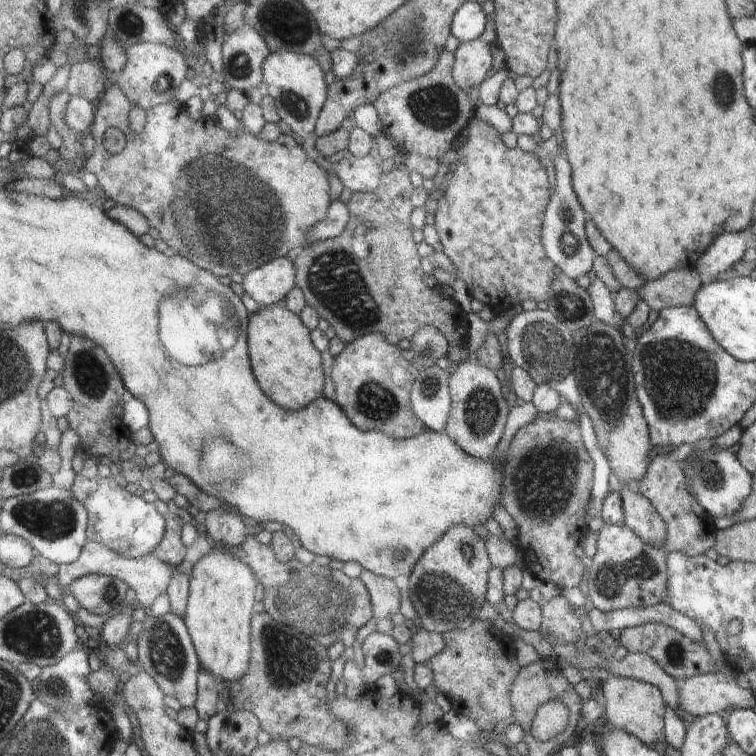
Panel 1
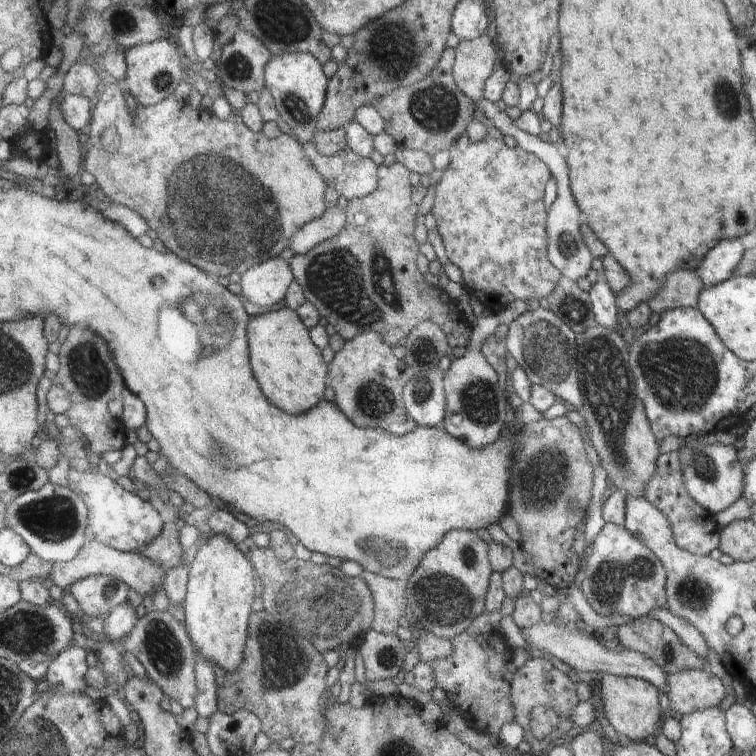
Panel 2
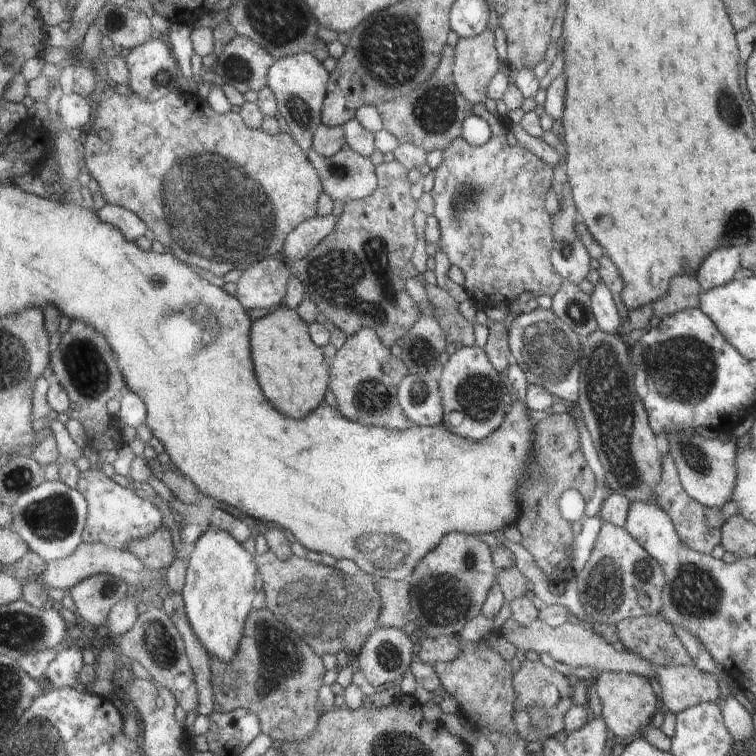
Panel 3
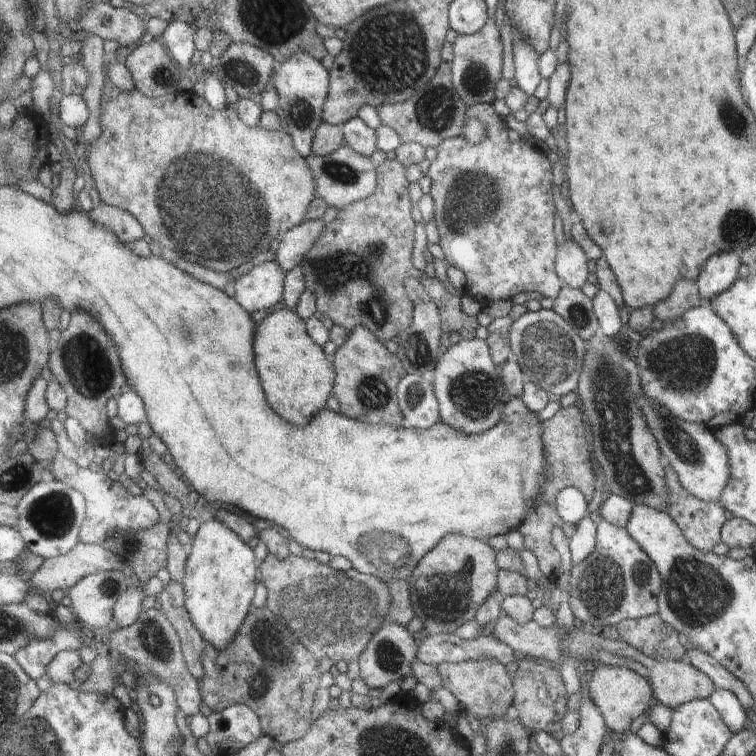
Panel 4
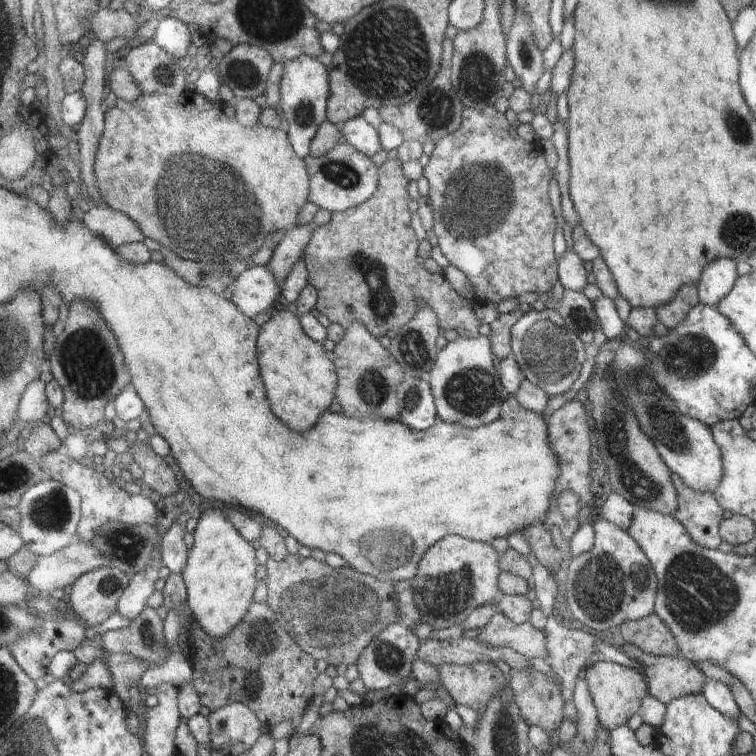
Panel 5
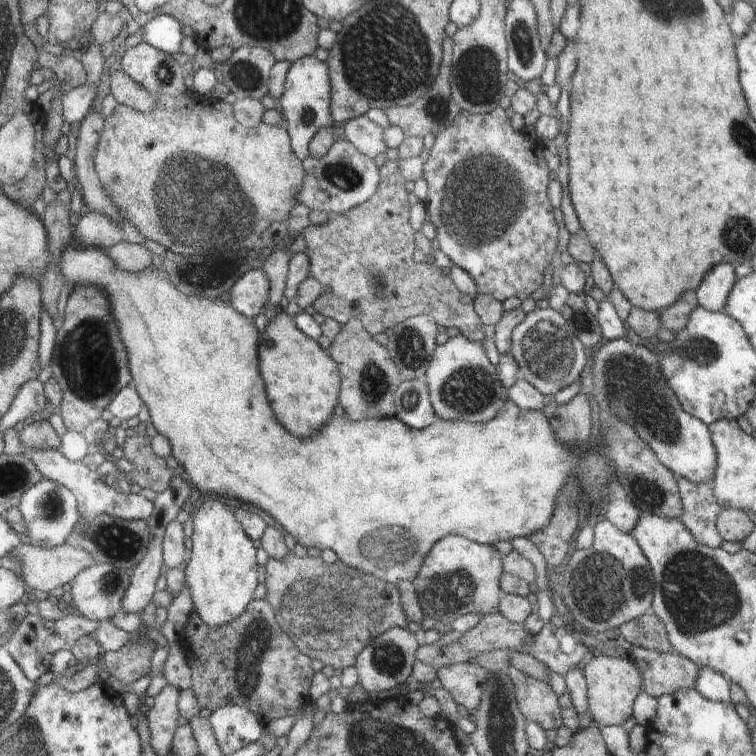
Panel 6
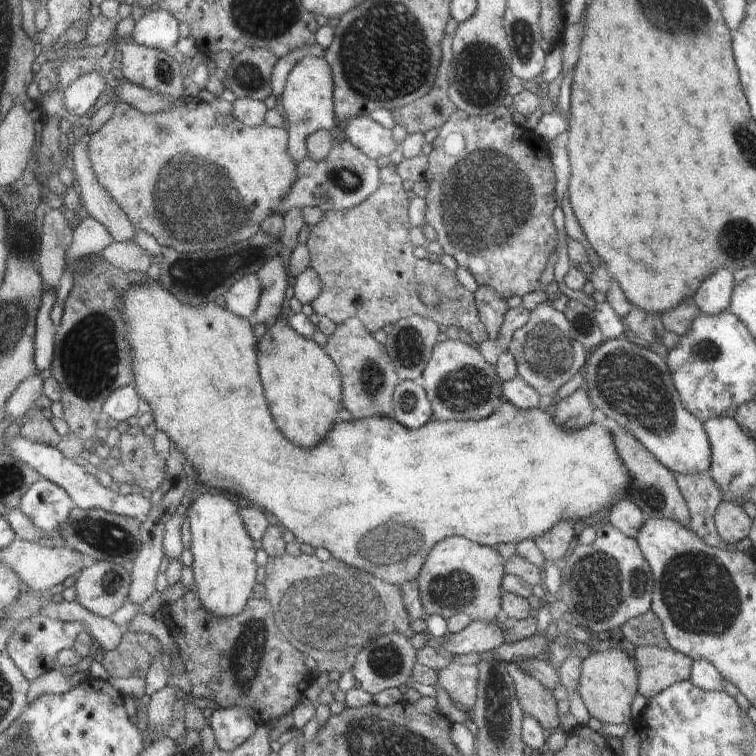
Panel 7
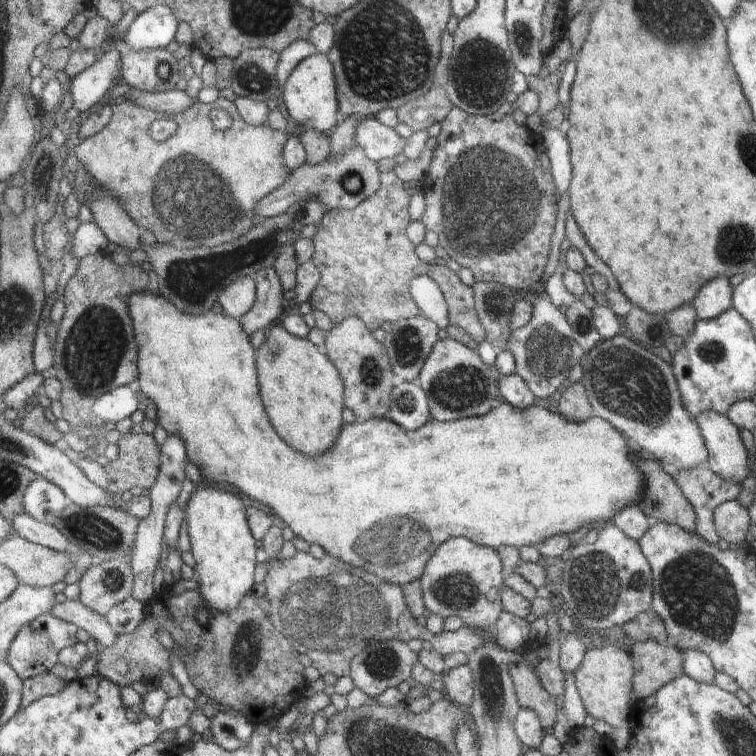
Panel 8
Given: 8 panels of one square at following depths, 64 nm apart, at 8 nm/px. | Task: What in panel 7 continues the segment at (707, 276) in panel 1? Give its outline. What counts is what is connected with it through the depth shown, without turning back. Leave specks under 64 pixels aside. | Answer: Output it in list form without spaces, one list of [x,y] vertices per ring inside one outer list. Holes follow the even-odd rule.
[[[722,267],[698,288],[692,297],[702,313],[715,315],[728,310],[736,284],[733,273],[728,267]]]

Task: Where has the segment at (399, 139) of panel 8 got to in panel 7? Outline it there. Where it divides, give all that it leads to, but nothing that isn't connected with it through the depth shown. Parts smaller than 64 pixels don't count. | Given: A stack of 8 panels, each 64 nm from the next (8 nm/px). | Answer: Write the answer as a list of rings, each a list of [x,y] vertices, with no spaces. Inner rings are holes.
[[[367,115],[349,120],[344,132],[346,139],[375,161],[400,148],[393,140],[391,130],[374,122]]]

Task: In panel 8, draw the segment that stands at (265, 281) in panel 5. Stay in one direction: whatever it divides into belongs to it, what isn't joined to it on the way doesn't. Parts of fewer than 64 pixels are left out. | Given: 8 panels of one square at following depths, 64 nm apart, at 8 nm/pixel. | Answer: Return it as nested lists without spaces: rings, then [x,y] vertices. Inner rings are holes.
[[[238,277],[217,298],[225,315],[239,319],[251,310],[256,302],[256,287],[253,277]]]

